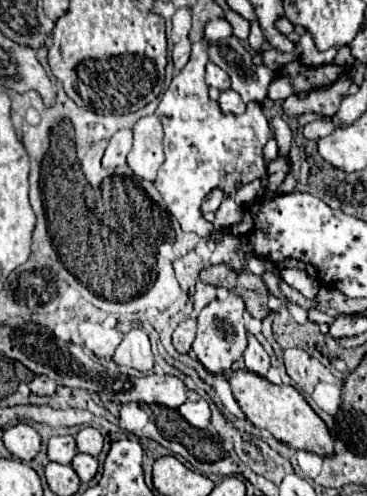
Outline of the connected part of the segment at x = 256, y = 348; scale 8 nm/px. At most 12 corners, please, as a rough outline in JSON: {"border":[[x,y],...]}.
{"border":[[248,332],[244,350],[248,370],[266,376],[270,358],[262,344]]}

